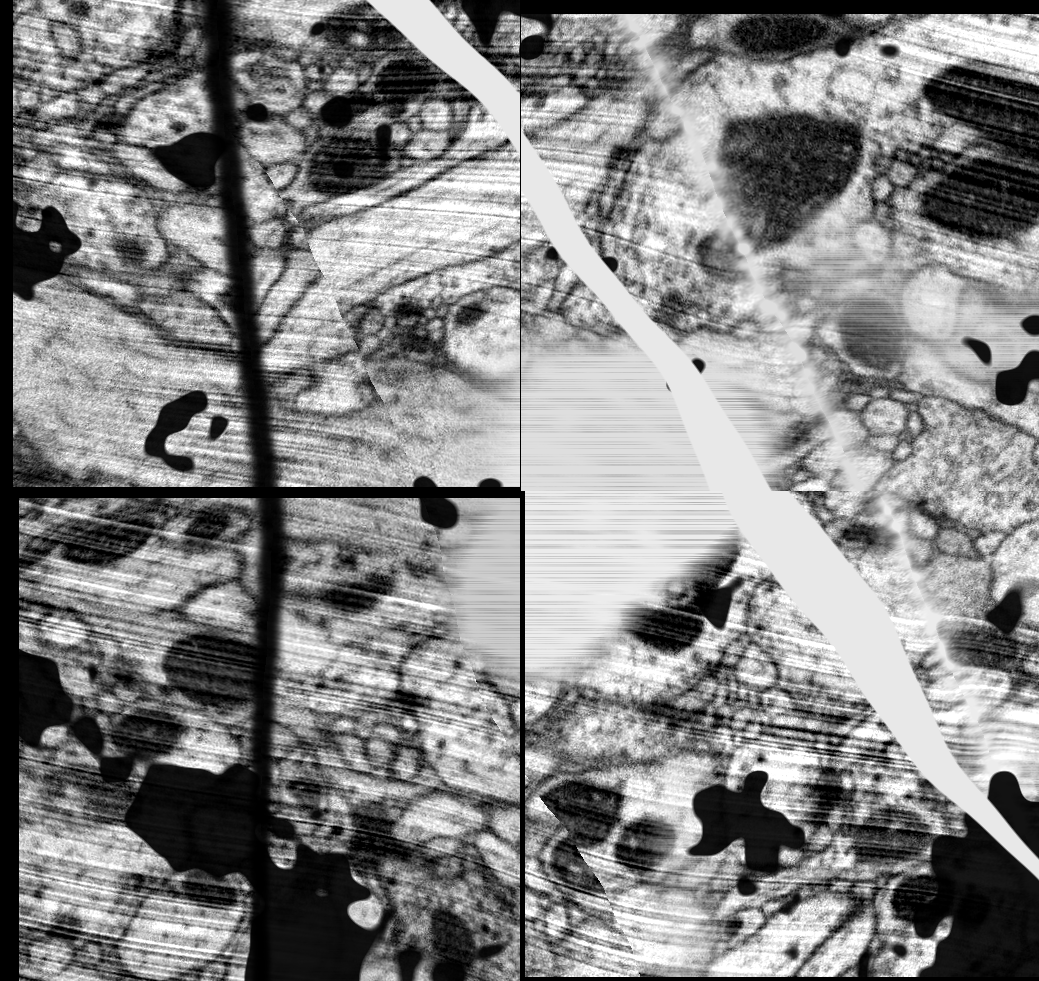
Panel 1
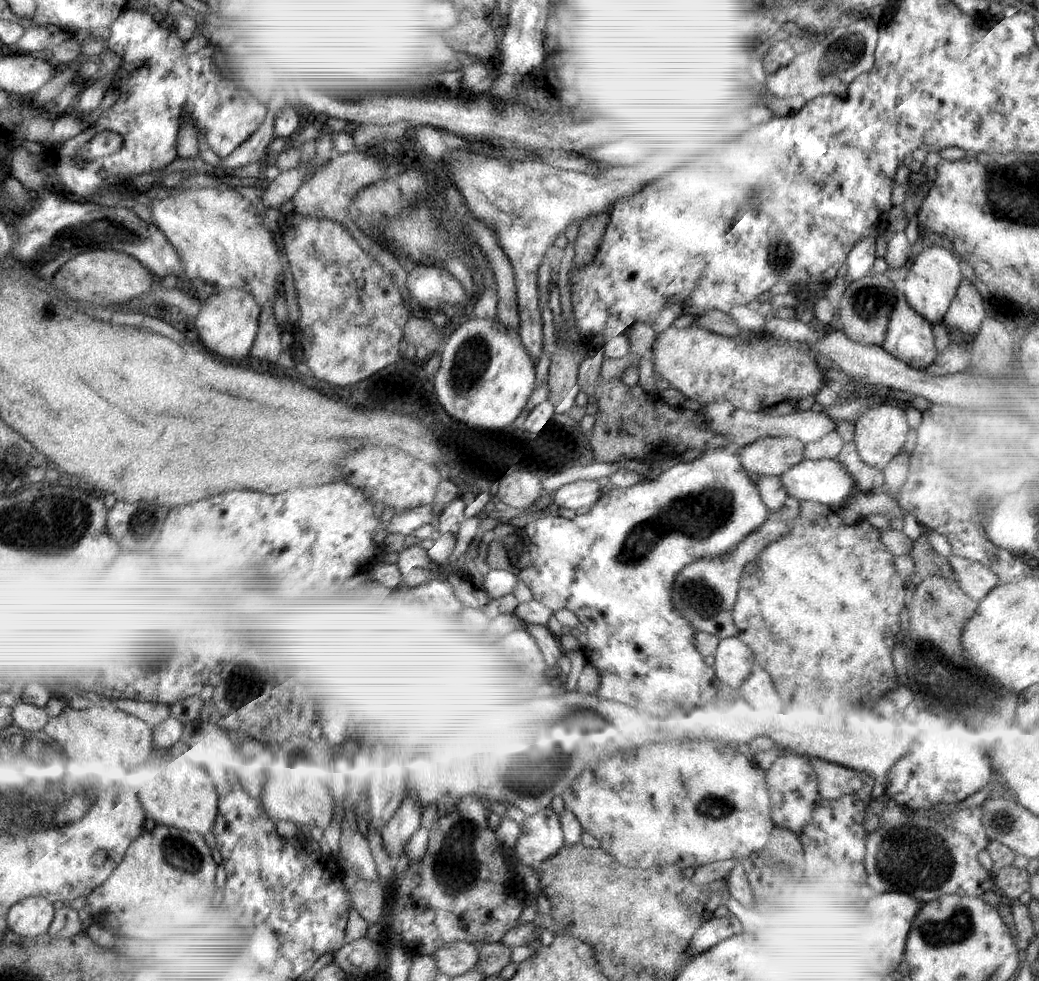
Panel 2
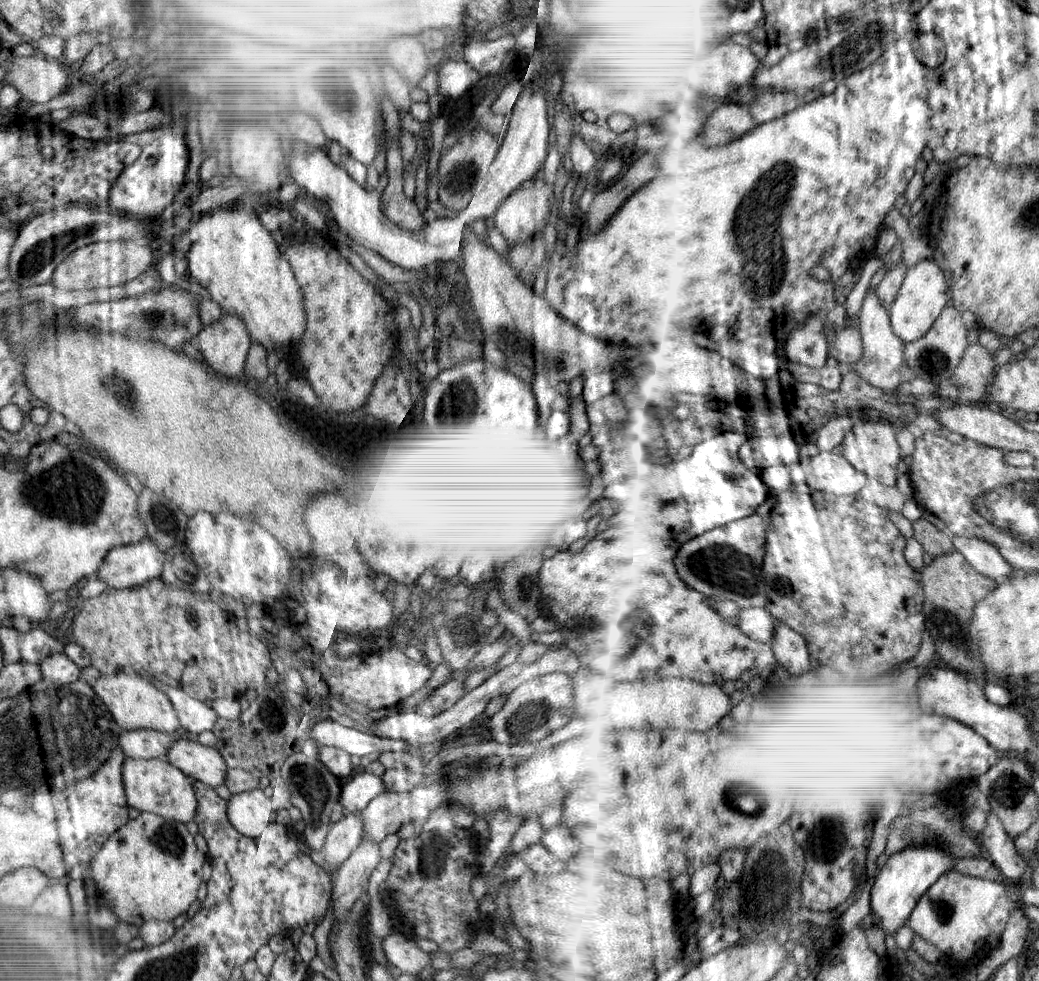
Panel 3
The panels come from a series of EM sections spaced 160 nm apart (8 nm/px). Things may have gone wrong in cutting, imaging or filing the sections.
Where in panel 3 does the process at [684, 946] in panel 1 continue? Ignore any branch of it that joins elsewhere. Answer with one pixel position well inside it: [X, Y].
[629, 930]

